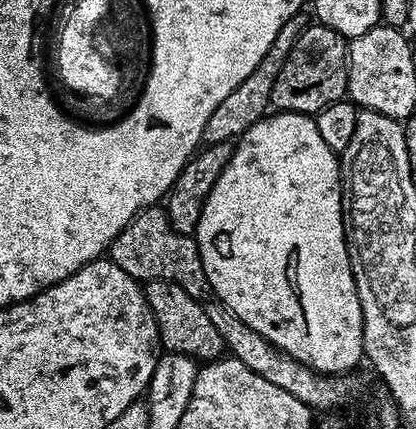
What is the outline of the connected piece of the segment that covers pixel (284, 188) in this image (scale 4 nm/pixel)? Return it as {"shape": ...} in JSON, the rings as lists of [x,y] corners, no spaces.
{"shape":[[[277,111],[266,114],[265,118],[255,121],[251,129],[247,129],[236,140],[231,161],[227,161],[227,169],[219,173],[219,181],[211,189],[207,201],[203,205],[203,213],[199,217],[196,233],[197,248],[203,261],[203,269],[207,273],[207,281],[215,289],[217,298],[243,321],[259,337],[271,341],[280,351],[286,351],[303,365],[323,375],[340,375],[352,372],[357,362],[362,362],[365,346],[363,345],[363,313],[357,296],[357,286],[353,280],[353,270],[349,264],[349,244],[345,242],[345,220],[341,210],[341,164],[338,152],[327,149],[323,137],[317,128],[314,116],[295,113],[294,111]]]}

